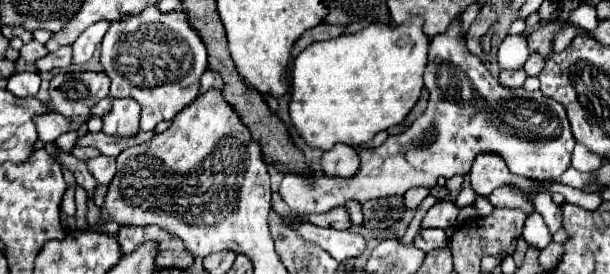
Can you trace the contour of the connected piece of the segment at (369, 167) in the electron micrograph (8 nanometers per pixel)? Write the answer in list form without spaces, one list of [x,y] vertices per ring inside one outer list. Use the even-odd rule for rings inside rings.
[[[454,20],[446,34],[440,34],[438,38],[432,38],[430,42],[430,58],[424,74],[424,86],[430,92],[428,108],[426,112],[404,132],[398,136],[388,136],[388,140],[372,150],[360,148],[360,170],[354,178],[342,180],[342,178],[328,178],[328,176],[300,176],[300,174],[286,174],[280,186],[282,200],[300,214],[318,214],[328,212],[336,206],[342,206],[348,200],[366,202],[372,198],[384,198],[394,194],[404,194],[410,188],[436,186],[436,180],[452,178],[456,174],[468,174],[472,168],[472,162],[482,152],[494,152],[502,156],[508,162],[510,172],[528,176],[528,178],[558,178],[570,168],[570,156],[574,148],[574,136],[570,134],[570,124],[566,118],[566,110],[562,104],[554,102],[552,98],[544,96],[540,90],[530,92],[520,88],[506,88],[502,86],[488,68],[468,52],[466,40],[460,36],[460,20]]]

